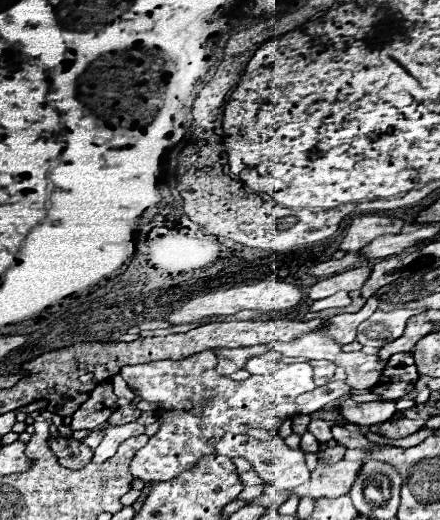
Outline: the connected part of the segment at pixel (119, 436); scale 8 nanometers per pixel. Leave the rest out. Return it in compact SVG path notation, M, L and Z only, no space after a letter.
M129 422L129 424L123 424L123 426L107 426L107 428L103 428L103 440L93 450L93 460L91 462L101 464L101 462L109 460L117 452L117 448L121 446L121 442L125 442L131 436L143 434L143 430L145 430L145 426L141 426L139 422Z

